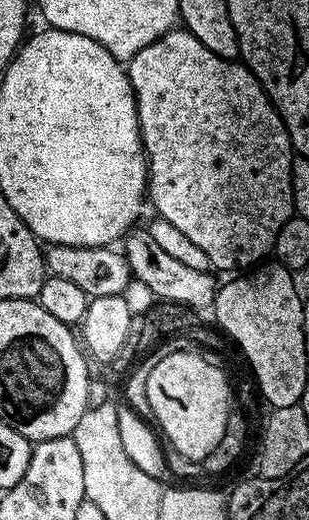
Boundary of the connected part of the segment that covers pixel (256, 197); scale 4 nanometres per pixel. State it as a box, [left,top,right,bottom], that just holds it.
[128,27,292,271]

